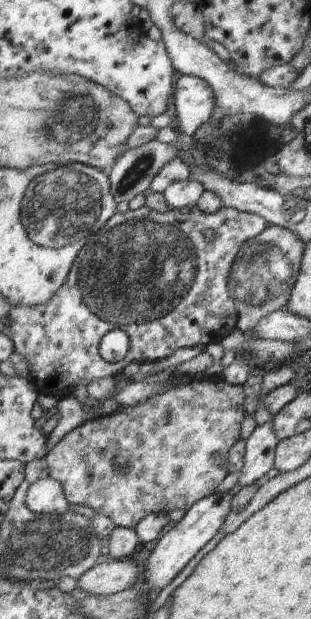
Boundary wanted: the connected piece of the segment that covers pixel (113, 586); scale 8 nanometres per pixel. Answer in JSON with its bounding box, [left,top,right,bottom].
[77,558,138,595]

